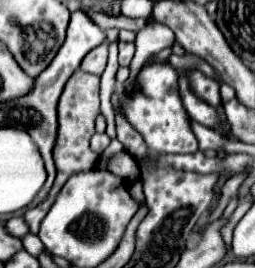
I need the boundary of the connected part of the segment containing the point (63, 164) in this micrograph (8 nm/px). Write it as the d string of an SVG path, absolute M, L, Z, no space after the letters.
M76 70L72 74L72 78L64 86L64 92L62 92L60 104L58 104L58 138L56 138L56 148L54 148L54 162L56 162L58 174L56 174L56 180L54 180L54 186L52 186L52 190L48 194L48 198L42 204L38 204L36 208L26 210L26 214L24 214L24 218L26 218L32 234L38 234L38 228L40 228L42 218L48 214L50 206L56 200L56 194L66 184L66 180L72 174L76 174L76 172L92 170L94 164L96 164L96 160L98 160L98 154L94 154L90 150L90 138L94 134L94 120L100 114L98 84L100 84L100 76L92 76L92 74L86 74L86 72Z

